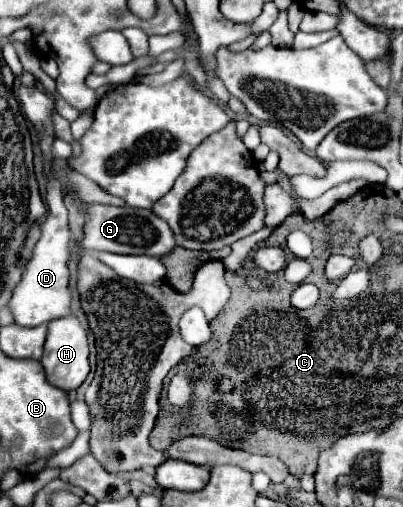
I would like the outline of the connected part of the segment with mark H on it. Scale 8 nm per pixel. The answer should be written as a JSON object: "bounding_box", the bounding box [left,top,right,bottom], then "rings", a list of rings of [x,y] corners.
{"bounding_box":[41,314,89,390],"rings":[[[69,314],[65,318],[57,318],[49,322],[49,334],[45,342],[45,354],[41,360],[47,380],[63,390],[75,390],[83,384],[83,380],[89,374],[89,340],[87,330],[81,326],[77,316]]]}

